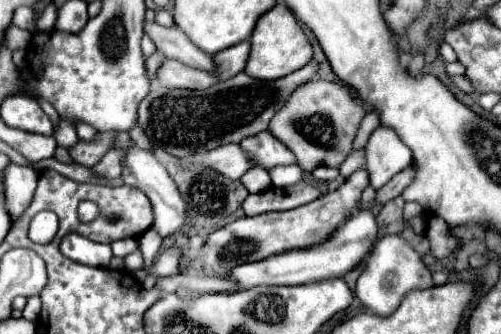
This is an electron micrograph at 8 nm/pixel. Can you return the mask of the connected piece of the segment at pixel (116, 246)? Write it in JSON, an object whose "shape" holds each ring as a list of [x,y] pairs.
{"shape":[[[118,239],[118,241],[112,241],[110,247],[116,257],[126,257],[136,249],[136,239]]]}

